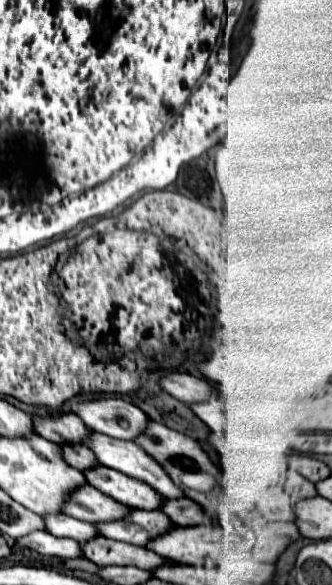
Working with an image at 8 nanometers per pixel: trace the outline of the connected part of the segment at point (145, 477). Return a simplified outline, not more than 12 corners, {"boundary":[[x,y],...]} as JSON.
{"boundary":[[90,431],[82,445],[100,465],[146,481],[174,499],[184,493],[132,441]]}

